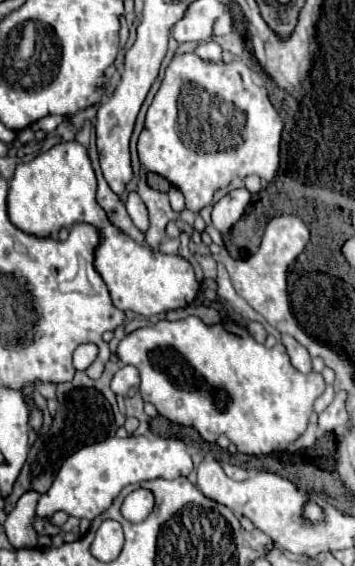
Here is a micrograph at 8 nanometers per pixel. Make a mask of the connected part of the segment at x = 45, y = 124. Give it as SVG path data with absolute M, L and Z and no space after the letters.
M46 116L46 118L38 120L38 122L32 126L32 130L44 130L46 134L50 134L50 132L56 130L58 124L62 124L62 120L64 120L62 116Z

